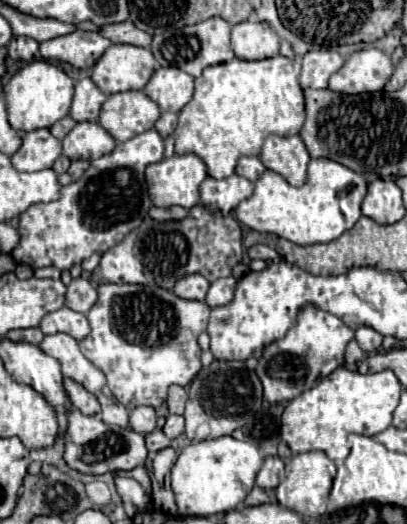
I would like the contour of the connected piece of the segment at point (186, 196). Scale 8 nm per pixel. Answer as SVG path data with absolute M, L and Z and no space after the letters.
M193 153L173 155L145 169L147 191L157 207L181 205L191 209L199 201L199 185L205 177L205 163Z

